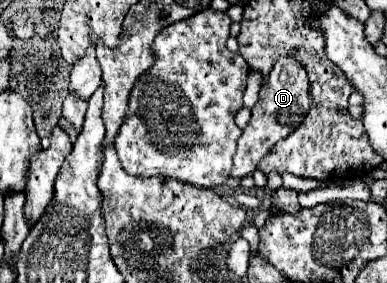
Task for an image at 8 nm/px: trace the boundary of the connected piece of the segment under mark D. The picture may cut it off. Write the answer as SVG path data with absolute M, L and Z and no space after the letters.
M279 58L265 82L265 86L259 92L259 100L251 110L251 120L247 128L243 130L241 138L237 140L237 152L233 156L233 170L231 176L241 180L257 168L263 156L271 152L271 148L285 136L289 136L305 118L311 100L309 100L309 80L305 68L295 58Z

